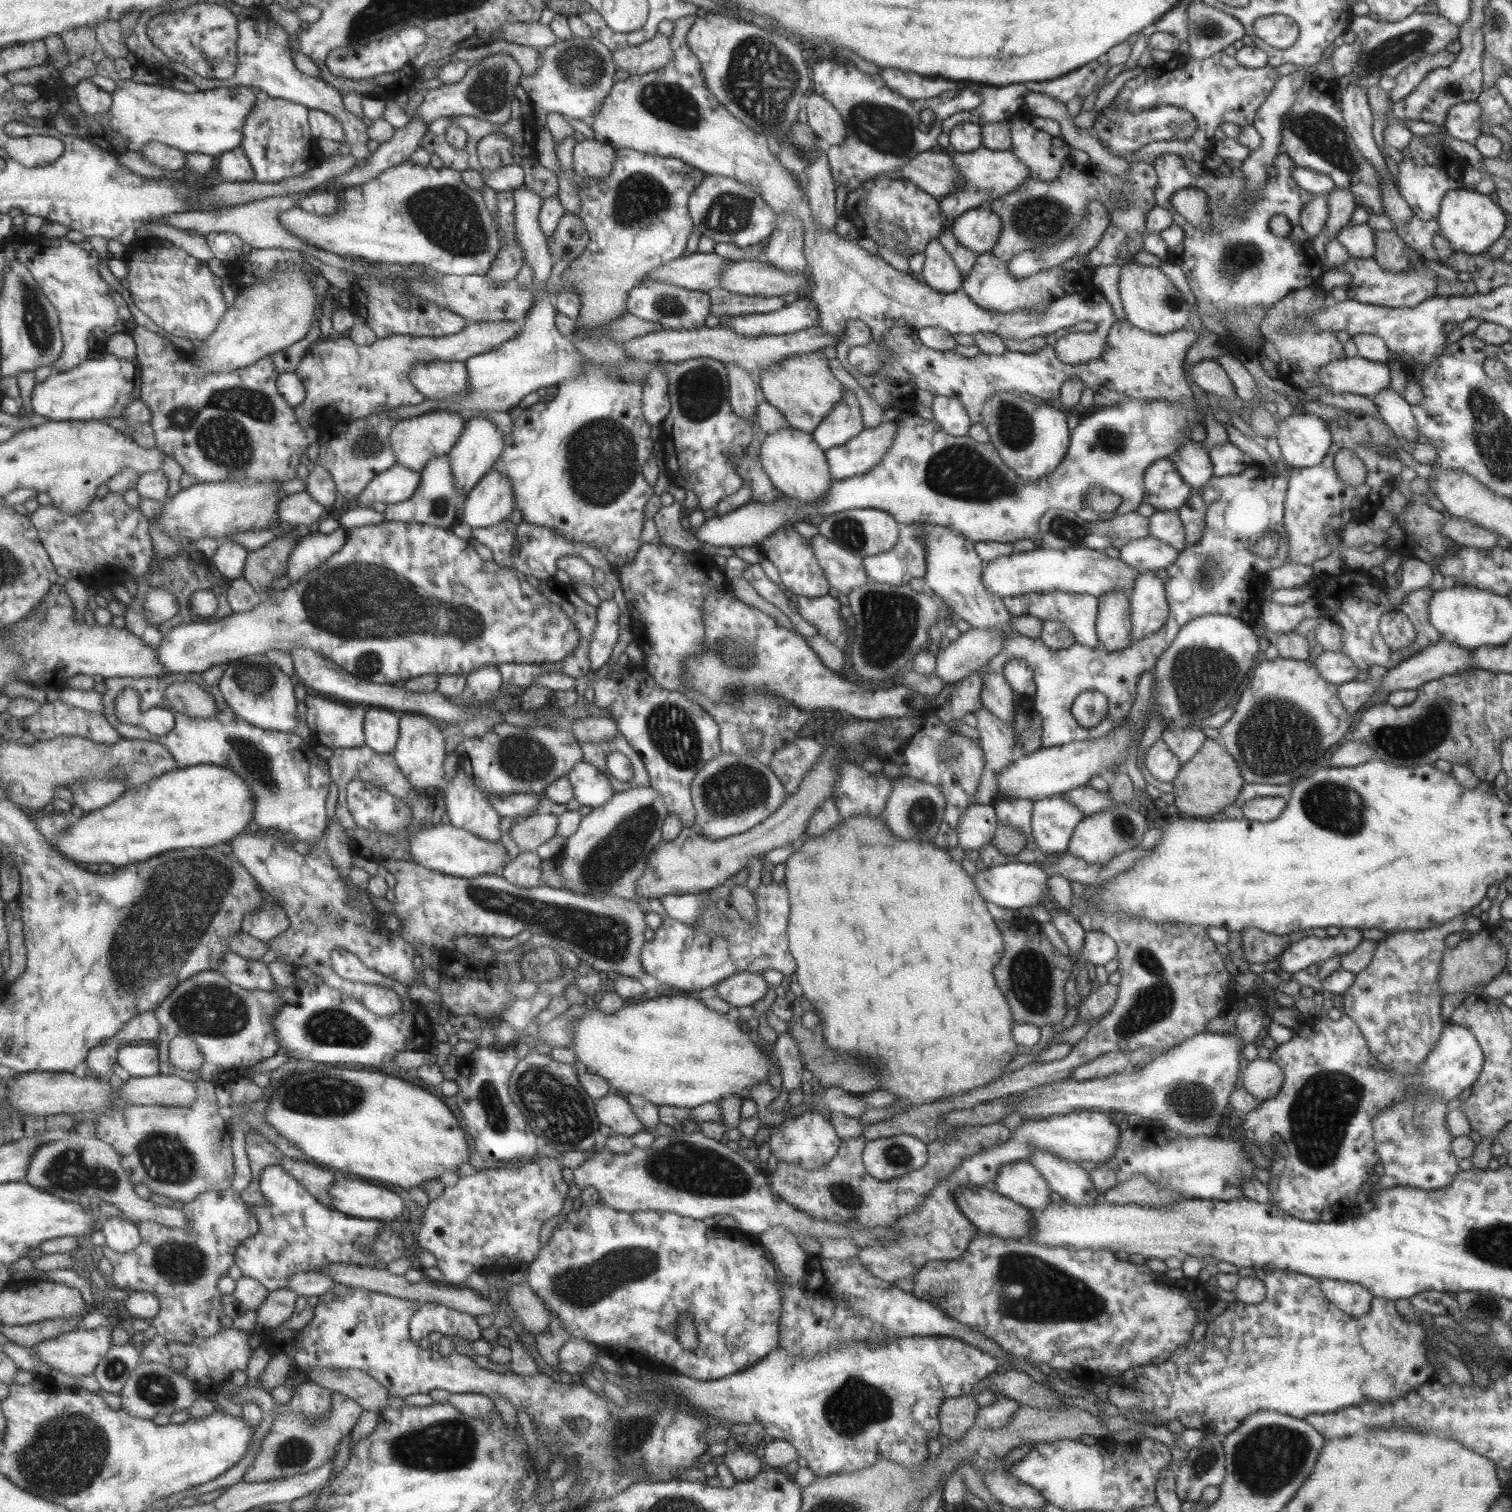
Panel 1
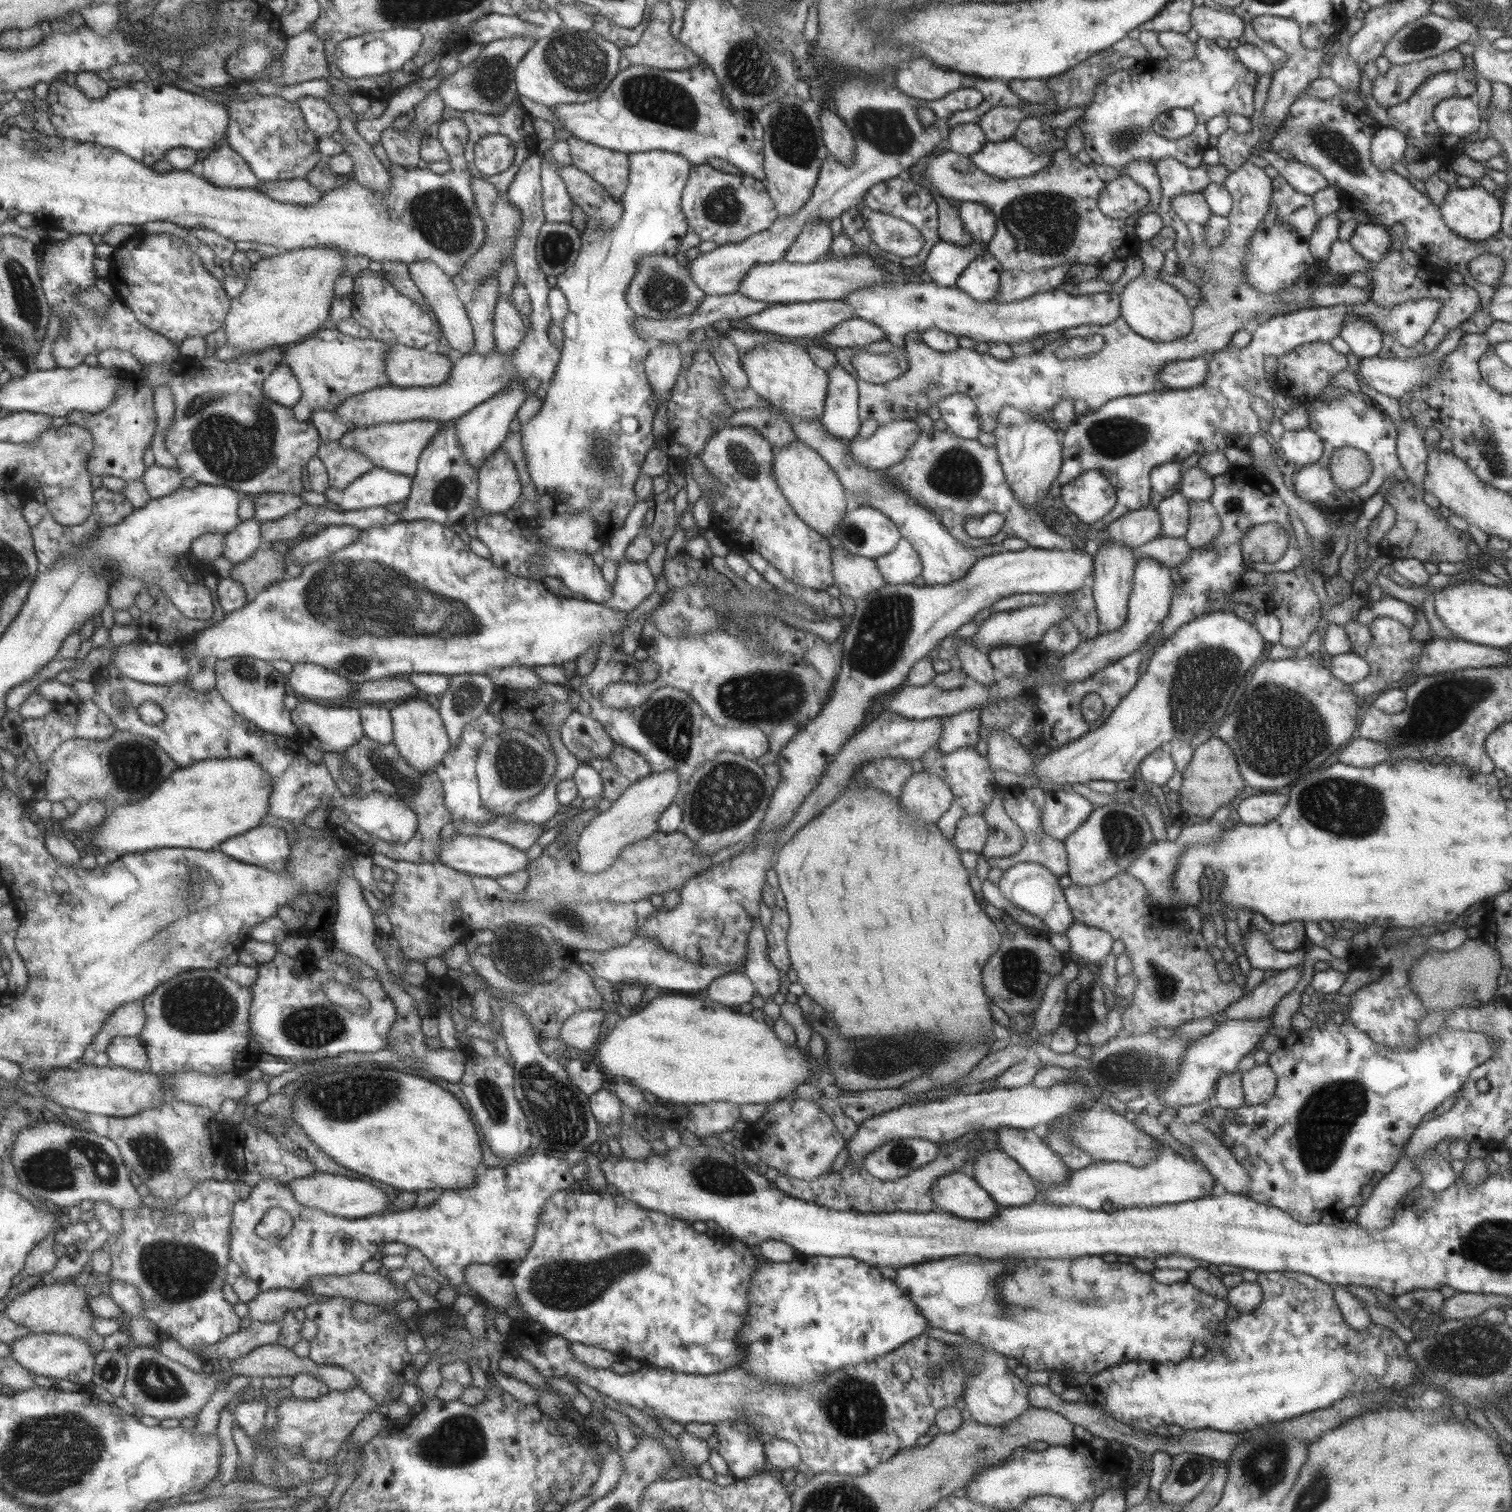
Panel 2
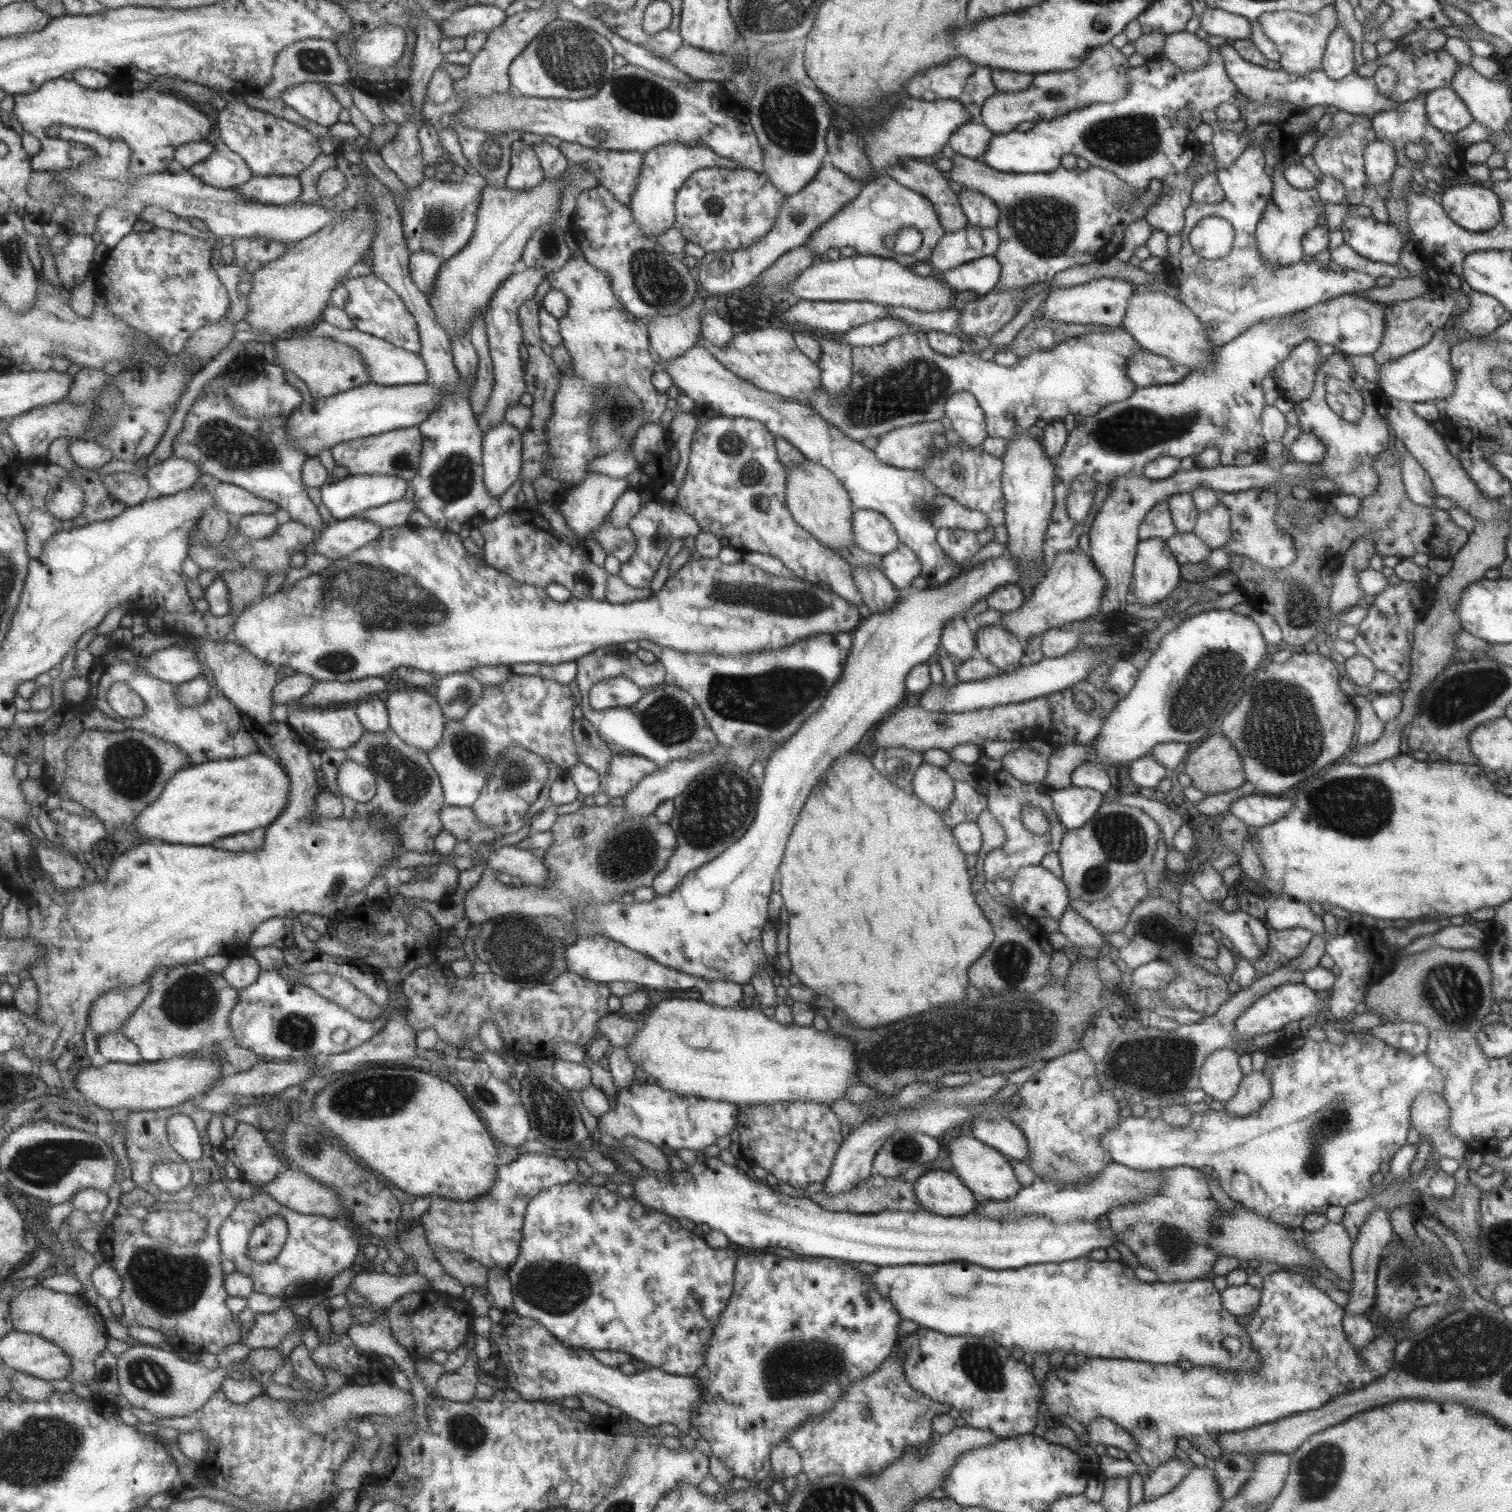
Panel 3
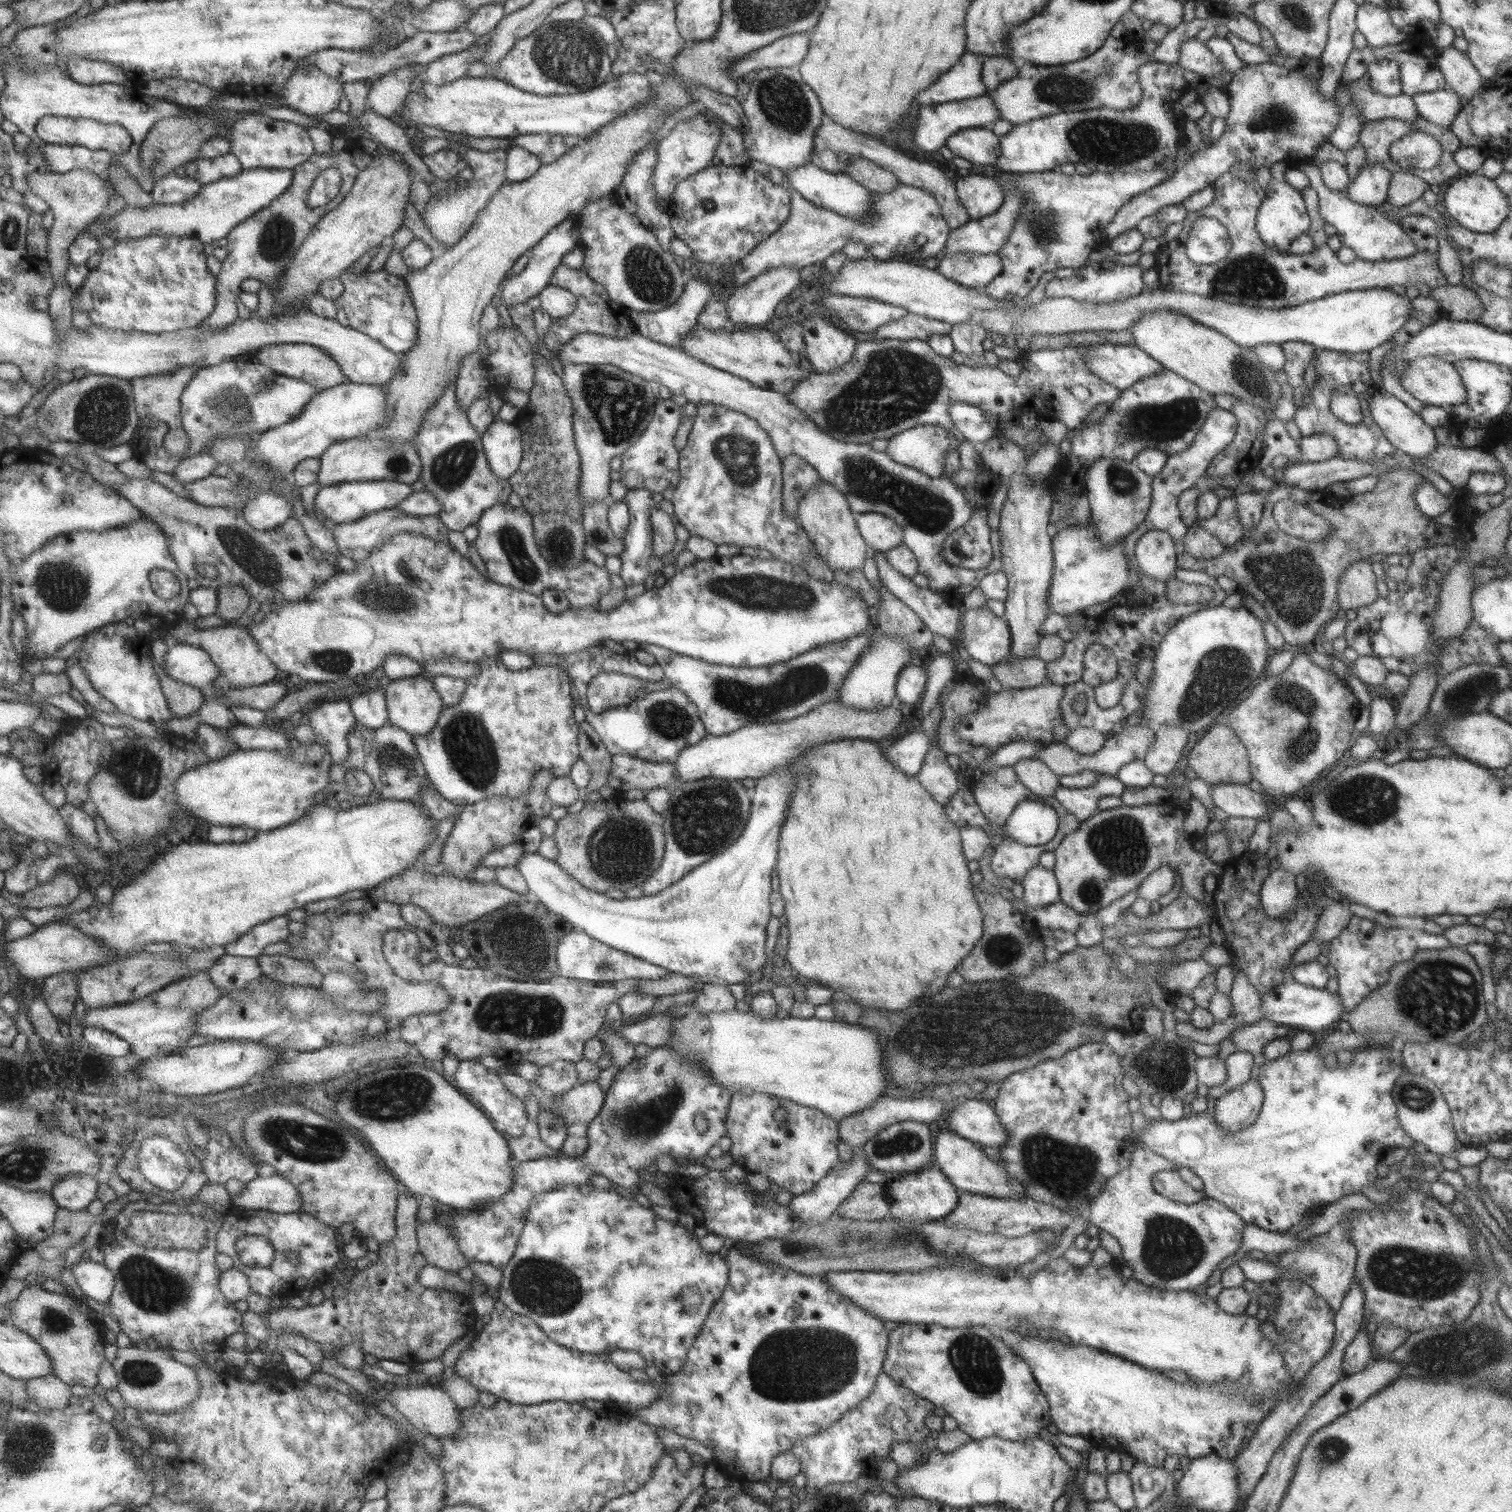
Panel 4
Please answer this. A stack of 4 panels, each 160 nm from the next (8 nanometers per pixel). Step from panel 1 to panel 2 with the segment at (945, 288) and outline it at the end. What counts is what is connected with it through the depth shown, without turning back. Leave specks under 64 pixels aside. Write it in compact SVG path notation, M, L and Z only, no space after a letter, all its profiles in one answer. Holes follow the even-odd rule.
M939 239L922 264L925 267L924 277L939 286L953 287L961 271L983 249L987 249L987 244L961 246Z

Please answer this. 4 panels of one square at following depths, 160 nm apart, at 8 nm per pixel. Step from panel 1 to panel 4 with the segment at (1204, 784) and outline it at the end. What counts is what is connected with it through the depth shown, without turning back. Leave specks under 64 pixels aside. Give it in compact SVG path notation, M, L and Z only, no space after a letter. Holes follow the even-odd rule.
M1215 724L1204 733L1202 738L1191 748L1187 755L1186 764L1198 778L1203 779L1209 786L1217 783L1249 784L1252 780L1248 754L1241 741L1225 724Z

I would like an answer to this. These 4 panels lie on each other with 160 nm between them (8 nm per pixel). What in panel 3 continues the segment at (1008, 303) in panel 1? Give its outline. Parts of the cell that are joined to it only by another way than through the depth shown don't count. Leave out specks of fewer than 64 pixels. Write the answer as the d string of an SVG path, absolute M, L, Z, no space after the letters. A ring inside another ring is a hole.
M989 255L942 270L940 276L957 292L969 290L976 295L984 295L994 288L999 275L1000 264L993 255Z

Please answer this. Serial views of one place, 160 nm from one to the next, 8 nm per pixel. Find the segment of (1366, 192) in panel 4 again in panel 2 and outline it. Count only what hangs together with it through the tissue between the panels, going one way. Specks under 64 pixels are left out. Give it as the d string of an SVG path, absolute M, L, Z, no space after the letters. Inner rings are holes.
M1378 126L1370 140L1369 160L1379 170L1392 170L1391 166L1403 158L1405 134L1391 126Z

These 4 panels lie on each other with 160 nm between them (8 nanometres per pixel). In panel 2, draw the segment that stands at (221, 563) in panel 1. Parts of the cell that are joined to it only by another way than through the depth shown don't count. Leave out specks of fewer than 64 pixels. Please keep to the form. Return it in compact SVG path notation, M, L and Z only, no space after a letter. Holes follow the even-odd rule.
M255 518L247 519L235 530L225 536L224 554L232 564L245 562L257 549L265 546L261 534L261 522Z

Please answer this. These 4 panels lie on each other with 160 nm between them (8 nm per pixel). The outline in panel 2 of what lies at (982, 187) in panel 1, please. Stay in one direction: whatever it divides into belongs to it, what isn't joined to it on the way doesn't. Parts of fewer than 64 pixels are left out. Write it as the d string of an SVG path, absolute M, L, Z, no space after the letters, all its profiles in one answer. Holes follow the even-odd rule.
M1017 139L985 141L970 159L987 174L998 179L1028 177L1045 170L1054 160L1053 149L1036 153L1023 146Z

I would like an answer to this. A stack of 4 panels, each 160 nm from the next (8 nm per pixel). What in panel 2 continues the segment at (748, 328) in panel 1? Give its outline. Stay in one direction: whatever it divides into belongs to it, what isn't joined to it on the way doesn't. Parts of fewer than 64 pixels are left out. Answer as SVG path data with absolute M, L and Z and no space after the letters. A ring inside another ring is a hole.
M817 300L811 302L792 302L769 304L771 308L765 308L761 312L751 314L747 318L749 326L753 326L755 330L763 330L763 332L771 332L771 335L778 338L793 338L793 340L813 341L816 336L827 334L832 328L839 325L844 320L855 318L853 309L847 304L847 301L841 300Z

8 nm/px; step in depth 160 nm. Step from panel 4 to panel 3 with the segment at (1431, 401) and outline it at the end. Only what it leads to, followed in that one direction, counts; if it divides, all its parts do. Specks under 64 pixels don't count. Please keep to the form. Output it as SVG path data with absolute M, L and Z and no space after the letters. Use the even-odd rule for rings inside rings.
M1441 328L1444 332L1435 333L1431 337L1431 340L1425 346L1421 346L1413 352L1405 353L1403 356L1396 358L1382 364L1381 366L1377 365L1379 372L1379 389L1382 390L1383 394L1387 398L1395 398L1395 400L1406 402L1407 404L1413 404L1415 402L1426 402L1426 401L1437 401L1437 399L1445 399L1451 395L1453 392L1455 383L1454 383L1454 372L1450 363L1450 349L1446 340L1444 340L1444 334L1446 333L1446 328Z

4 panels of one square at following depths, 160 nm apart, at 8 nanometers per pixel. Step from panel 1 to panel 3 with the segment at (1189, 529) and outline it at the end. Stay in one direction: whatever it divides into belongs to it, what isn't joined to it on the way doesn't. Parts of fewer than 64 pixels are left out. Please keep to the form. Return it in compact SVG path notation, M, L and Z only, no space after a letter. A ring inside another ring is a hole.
M1217 503L1209 510L1198 512L1192 532L1210 549L1225 546L1231 533L1227 507Z

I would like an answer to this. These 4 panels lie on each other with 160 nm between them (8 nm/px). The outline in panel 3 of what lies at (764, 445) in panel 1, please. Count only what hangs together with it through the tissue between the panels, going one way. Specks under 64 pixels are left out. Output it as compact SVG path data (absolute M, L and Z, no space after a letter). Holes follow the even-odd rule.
M803 460L797 467L786 471L786 507L793 521L819 543L839 554L840 548L853 545L851 532L852 507L849 493L829 470L811 461Z

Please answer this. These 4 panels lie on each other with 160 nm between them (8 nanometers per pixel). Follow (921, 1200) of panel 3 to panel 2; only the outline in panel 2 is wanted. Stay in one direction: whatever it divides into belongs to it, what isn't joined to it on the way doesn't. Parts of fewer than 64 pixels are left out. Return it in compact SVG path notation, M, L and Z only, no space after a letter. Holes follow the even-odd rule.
M959 1170L935 1179L929 1192L936 1210L962 1219L985 1220L1000 1209L973 1178Z

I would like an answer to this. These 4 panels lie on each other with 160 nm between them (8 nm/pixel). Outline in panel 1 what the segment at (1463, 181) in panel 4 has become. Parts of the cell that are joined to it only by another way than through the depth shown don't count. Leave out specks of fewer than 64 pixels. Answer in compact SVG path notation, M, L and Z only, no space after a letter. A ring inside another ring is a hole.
M1449 190L1439 205L1436 221L1439 224L1440 235L1455 251L1476 255L1487 251L1492 242L1501 236L1509 218L1505 217L1503 209L1488 196L1474 190Z

